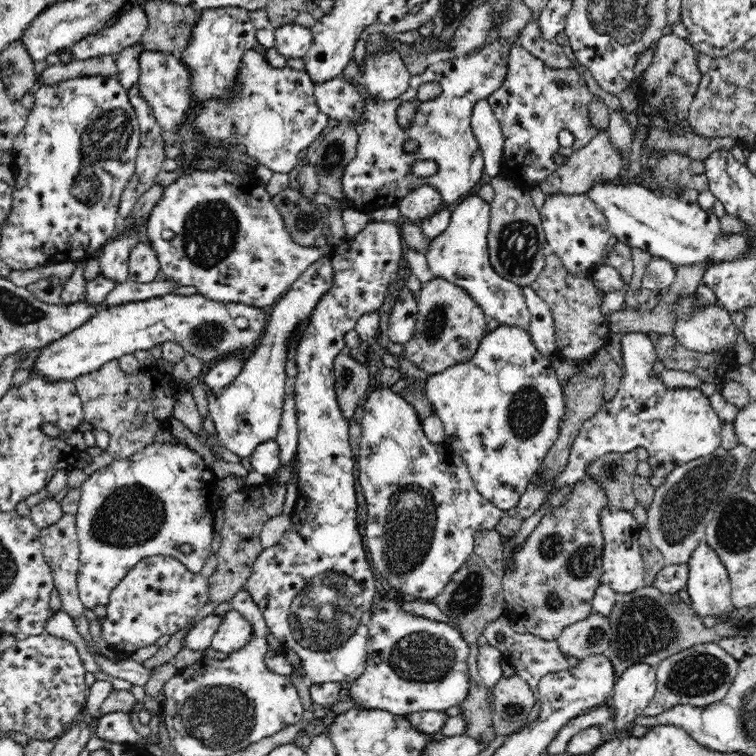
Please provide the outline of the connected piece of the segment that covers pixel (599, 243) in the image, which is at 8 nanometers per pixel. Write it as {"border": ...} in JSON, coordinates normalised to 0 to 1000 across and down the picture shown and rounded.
{"border":[[[725,255],[713,282],[722,331],[735,335],[754,361],[775,360],[780,365],[795,351],[794,344],[808,313],[804,292],[790,270],[772,255]]]}

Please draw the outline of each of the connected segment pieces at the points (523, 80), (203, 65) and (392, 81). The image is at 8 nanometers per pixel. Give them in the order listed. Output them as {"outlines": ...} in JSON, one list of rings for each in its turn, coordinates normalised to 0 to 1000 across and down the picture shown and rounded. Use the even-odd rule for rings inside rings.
{"outlines":[[[[677,58],[671,66],[671,95],[659,119],[644,127],[667,179],[667,206],[660,231],[675,237],[680,243],[693,246],[698,253],[710,241],[730,231],[738,221],[731,216],[735,202],[753,208],[769,193],[775,193],[790,176],[779,152],[779,140],[786,128],[775,112],[770,98],[759,87],[749,90],[728,90],[718,81],[704,74],[685,58]],[[742,172],[753,172],[759,179],[759,189],[754,194],[742,194],[738,177]]],[[[315,8],[270,12],[257,40],[257,53],[237,73],[254,94],[254,126],[259,134],[278,128],[298,128],[313,97],[315,86],[325,67],[347,66],[339,54],[339,40],[331,25],[331,15]]],[[[524,65],[513,71],[484,74],[484,86],[478,94],[464,79],[456,89],[454,103],[479,110],[489,126],[505,132],[519,132],[540,116],[544,98]]]]}

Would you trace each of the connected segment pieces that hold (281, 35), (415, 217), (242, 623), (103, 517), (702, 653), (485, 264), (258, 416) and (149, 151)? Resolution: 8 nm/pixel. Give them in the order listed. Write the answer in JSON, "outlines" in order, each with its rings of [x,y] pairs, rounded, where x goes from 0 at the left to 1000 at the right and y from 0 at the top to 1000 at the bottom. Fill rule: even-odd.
{"outlines":[[[[389,29],[370,34],[364,41],[364,62],[377,77],[402,75],[413,61],[414,41]]],[[[561,245],[538,257],[525,274],[532,291],[554,296],[582,279],[587,270],[573,246]]],[[[304,804],[298,811],[291,831],[283,839],[278,857],[296,865],[308,865],[327,854],[333,847],[336,832],[333,824],[325,820],[313,807]]],[[[208,587],[196,590],[188,595],[184,595],[180,601],[175,601],[172,606],[161,606],[161,608],[151,608],[140,618],[126,623],[120,628],[116,628],[108,643],[104,644],[108,656],[106,655],[106,669],[103,669],[101,683],[102,708],[104,712],[104,753],[102,759],[102,779],[104,780],[104,792],[110,796],[114,807],[120,812],[122,806],[127,799],[140,799],[144,792],[146,782],[167,762],[167,758],[189,738],[217,734],[238,741],[243,745],[249,754],[265,758],[272,738],[278,735],[278,718],[282,713],[283,696],[283,680],[288,675],[290,669],[286,667],[291,660],[288,651],[286,651],[286,643],[288,643],[288,635],[280,623],[278,623],[270,614],[270,610],[255,595],[249,594],[245,589],[228,589],[228,587]],[[249,720],[254,722],[251,731],[243,731],[238,725]]],[[[947,849],[929,851],[898,861],[866,881],[868,918],[851,944],[865,947],[894,933],[935,935],[954,927],[963,918],[976,886],[978,876]]],[[[622,257],[603,271],[593,302],[569,317],[562,336],[566,352],[574,366],[585,366],[616,384],[648,423],[700,437],[702,418],[690,380],[664,368],[647,348],[644,307],[648,279],[648,269],[632,257]]],[[[426,337],[418,347],[407,352],[405,360],[384,380],[384,384],[366,401],[357,406],[357,422],[352,439],[341,454],[337,467],[333,467],[317,496],[288,522],[272,515],[275,521],[275,544],[286,563],[287,578],[298,594],[300,603],[327,614],[336,595],[349,585],[366,579],[373,560],[373,546],[377,534],[377,480],[378,450],[389,439],[393,429],[410,421],[415,405],[439,378],[439,348],[437,337]]],[[[183,110],[175,112],[169,122],[168,128],[171,130],[171,136],[177,142],[177,148],[180,149],[180,156],[185,171],[185,196],[183,197],[181,210],[179,214],[179,228],[169,239],[164,254],[160,257],[159,270],[156,275],[156,283],[159,291],[165,290],[173,283],[175,275],[180,272],[183,262],[190,257],[209,237],[210,230],[216,226],[214,214],[220,212],[220,185],[214,180],[216,172],[209,164],[206,155],[204,153],[204,144],[198,142],[193,131],[185,124],[183,116]]]]}

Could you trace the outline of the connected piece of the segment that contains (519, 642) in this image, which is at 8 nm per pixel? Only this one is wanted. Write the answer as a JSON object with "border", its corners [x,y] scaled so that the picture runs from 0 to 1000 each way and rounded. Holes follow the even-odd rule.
{"border":[[[663,812],[655,821],[640,827],[636,841],[642,844],[642,849],[648,854],[657,854],[663,860],[665,870],[672,874],[672,878],[675,878],[681,892],[689,894],[698,903],[704,918],[710,919],[714,899],[717,899],[722,892],[751,886],[751,872],[743,869],[735,845],[725,848],[718,844],[712,844],[705,839],[687,839],[677,832],[676,825],[677,823],[673,821],[667,812]],[[661,836],[667,839],[668,848],[665,851],[656,851],[653,841]]]}

